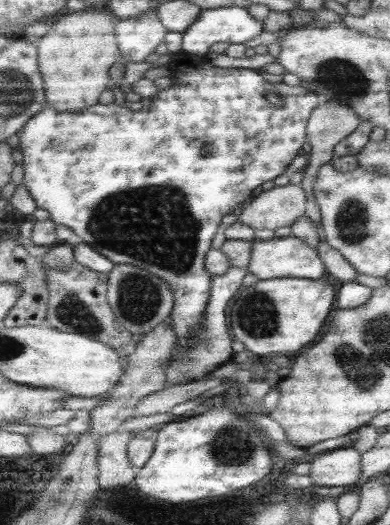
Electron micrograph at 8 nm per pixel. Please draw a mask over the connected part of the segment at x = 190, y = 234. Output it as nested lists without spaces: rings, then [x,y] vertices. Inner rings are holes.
[[[193,57],[185,60],[185,72],[181,69],[179,77],[172,78],[174,82],[167,89],[162,89],[151,98],[148,108],[135,111],[127,106],[113,104],[97,104],[79,113],[57,111],[49,105],[33,117],[32,121],[25,126],[20,135],[20,147],[25,158],[23,167],[25,177],[23,182],[27,184],[29,191],[37,200],[40,208],[50,211],[52,218],[59,226],[66,225],[73,228],[81,237],[82,241],[91,244],[97,251],[111,258],[116,264],[131,264],[145,269],[156,275],[165,283],[169,284],[174,295],[174,306],[170,316],[173,329],[176,331],[174,351],[187,351],[200,342],[202,315],[209,299],[209,290],[212,275],[206,270],[204,259],[209,249],[211,240],[217,231],[220,231],[221,218],[229,215],[237,207],[243,206],[252,196],[260,190],[263,183],[279,177],[283,172],[288,172],[291,161],[303,153],[303,143],[306,141],[306,125],[311,112],[318,106],[318,95],[308,90],[305,86],[289,86],[281,82],[279,85],[267,82],[258,70],[248,68],[221,68],[212,65],[211,62],[203,63]],[[273,91],[283,97],[282,107],[271,106],[265,98],[265,93]]]

